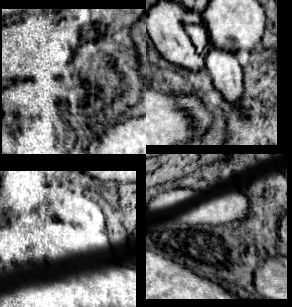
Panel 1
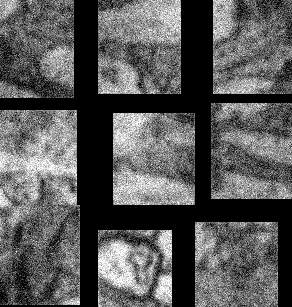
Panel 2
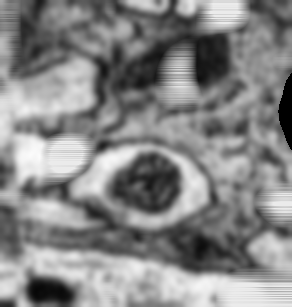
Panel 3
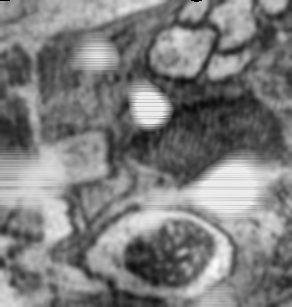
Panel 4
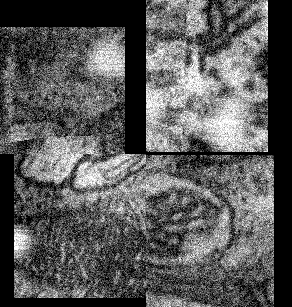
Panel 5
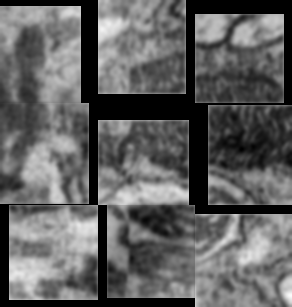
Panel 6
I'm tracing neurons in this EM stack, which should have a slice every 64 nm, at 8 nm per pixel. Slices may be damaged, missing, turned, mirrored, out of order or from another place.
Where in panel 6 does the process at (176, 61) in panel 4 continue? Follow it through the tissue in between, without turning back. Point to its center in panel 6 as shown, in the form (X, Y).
(209, 25)

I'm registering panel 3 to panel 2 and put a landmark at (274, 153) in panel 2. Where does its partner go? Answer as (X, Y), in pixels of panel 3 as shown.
(72, 222)

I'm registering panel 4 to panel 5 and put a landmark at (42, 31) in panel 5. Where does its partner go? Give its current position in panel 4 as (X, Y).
(64, 47)

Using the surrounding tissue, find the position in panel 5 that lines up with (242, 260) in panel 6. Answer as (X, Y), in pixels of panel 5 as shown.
(231, 259)

